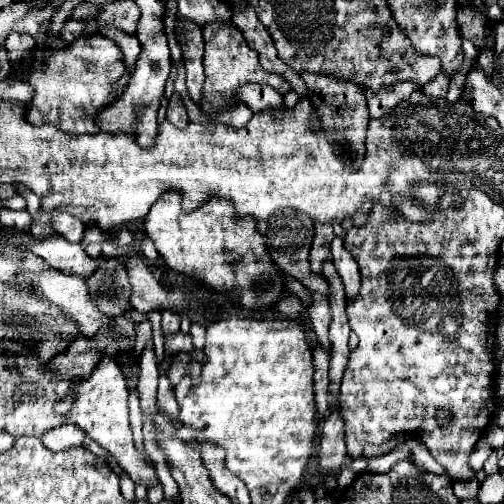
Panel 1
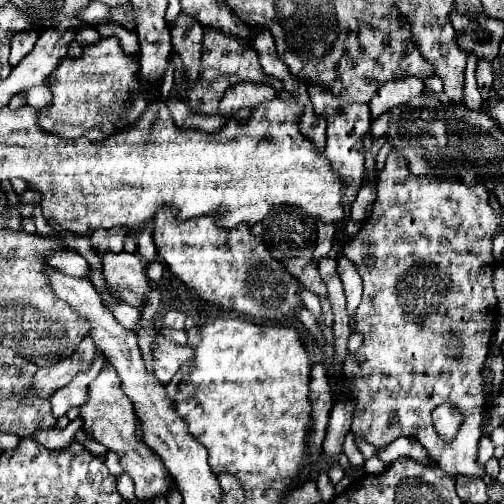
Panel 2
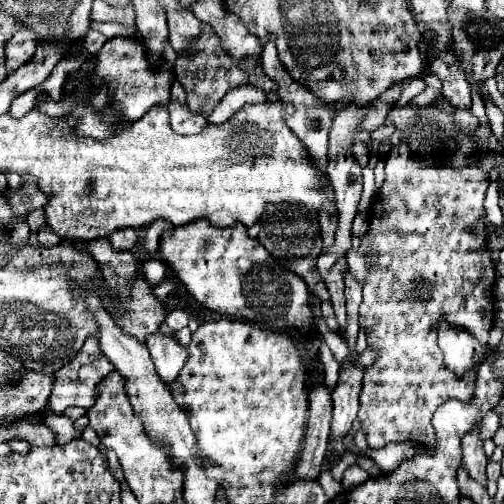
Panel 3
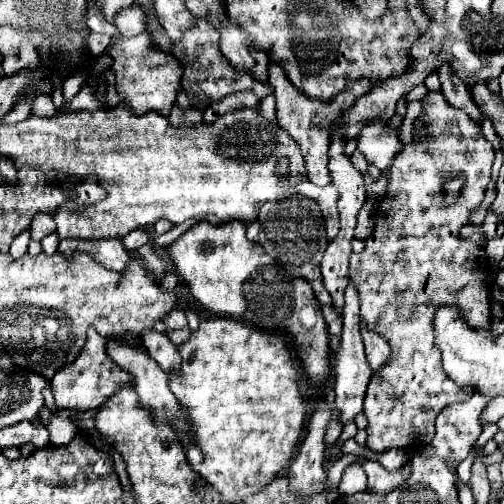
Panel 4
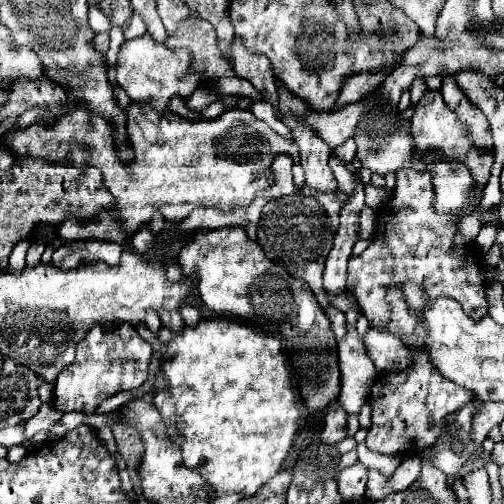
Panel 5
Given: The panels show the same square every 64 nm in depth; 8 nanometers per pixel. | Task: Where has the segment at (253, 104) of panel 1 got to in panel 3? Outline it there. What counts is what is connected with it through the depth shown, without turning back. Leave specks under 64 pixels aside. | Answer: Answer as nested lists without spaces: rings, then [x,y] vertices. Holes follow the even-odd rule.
[[[244,84],[244,86],[236,86],[232,90],[226,92],[224,100],[220,100],[220,104],[214,108],[214,112],[208,116],[208,120],[212,124],[222,124],[228,118],[232,118],[232,114],[236,114],[242,106],[246,104],[256,104],[256,102],[266,102],[268,100],[268,92],[252,86],[252,84]]]

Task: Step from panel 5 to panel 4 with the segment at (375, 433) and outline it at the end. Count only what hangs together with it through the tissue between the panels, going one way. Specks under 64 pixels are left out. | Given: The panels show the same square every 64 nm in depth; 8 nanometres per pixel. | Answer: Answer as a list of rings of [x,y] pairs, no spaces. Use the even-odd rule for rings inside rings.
[[[428,92],[428,94],[426,94],[426,98],[424,98],[424,110],[422,110],[422,114],[418,116],[416,124],[418,124],[418,126],[420,126],[420,124],[426,126],[426,130],[424,130],[424,142],[418,144],[418,146],[406,144],[406,146],[394,156],[394,160],[392,160],[392,164],[390,164],[390,168],[388,168],[388,190],[386,190],[386,194],[380,198],[379,207],[374,208],[374,232],[372,232],[370,238],[364,240],[364,242],[366,242],[366,248],[364,248],[360,254],[350,254],[350,280],[356,284],[356,288],[358,288],[358,292],[360,292],[360,316],[362,316],[362,320],[366,322],[366,328],[368,328],[370,332],[376,332],[376,334],[380,334],[382,338],[386,338],[386,342],[390,344],[390,350],[392,350],[388,362],[384,362],[378,370],[372,372],[372,378],[370,378],[370,382],[368,382],[368,390],[366,390],[366,396],[364,396],[364,416],[366,416],[366,420],[368,420],[368,426],[366,426],[366,432],[368,432],[366,446],[368,446],[370,450],[374,450],[374,452],[384,452],[384,450],[388,450],[388,448],[410,448],[410,450],[418,450],[418,448],[428,446],[428,444],[432,442],[432,438],[434,438],[434,420],[436,420],[438,412],[440,412],[446,404],[450,404],[450,402],[464,402],[464,400],[468,400],[470,394],[472,394],[472,388],[470,388],[470,386],[460,390],[452,380],[448,380],[448,376],[444,376],[444,370],[442,370],[442,366],[440,366],[440,350],[434,346],[434,320],[432,320],[432,318],[434,318],[434,312],[436,312],[436,308],[438,308],[438,306],[436,306],[438,300],[442,302],[442,306],[456,306],[456,308],[460,310],[464,322],[466,322],[470,328],[474,328],[474,330],[482,330],[482,328],[486,330],[486,328],[490,326],[490,320],[492,320],[492,318],[490,318],[490,290],[492,290],[492,284],[494,284],[494,274],[492,274],[492,270],[490,270],[490,262],[488,262],[485,256],[483,247],[478,246],[476,243],[473,245],[469,239],[462,240],[459,236],[459,232],[464,224],[468,224],[468,218],[470,218],[472,208],[476,210],[476,208],[482,204],[482,200],[484,200],[486,186],[488,186],[488,182],[490,182],[490,168],[492,168],[492,162],[494,162],[494,146],[482,136],[480,124],[478,124],[476,120],[472,120],[464,110],[456,110],[454,106],[450,106],[450,104],[446,102],[446,98],[442,96],[442,92]],[[456,176],[462,176],[462,178],[466,180],[466,184],[464,184],[464,188],[460,190],[456,202],[450,204],[450,206],[444,206],[444,190],[442,190],[442,184],[448,182],[448,180],[452,180],[452,178],[456,178]]]

